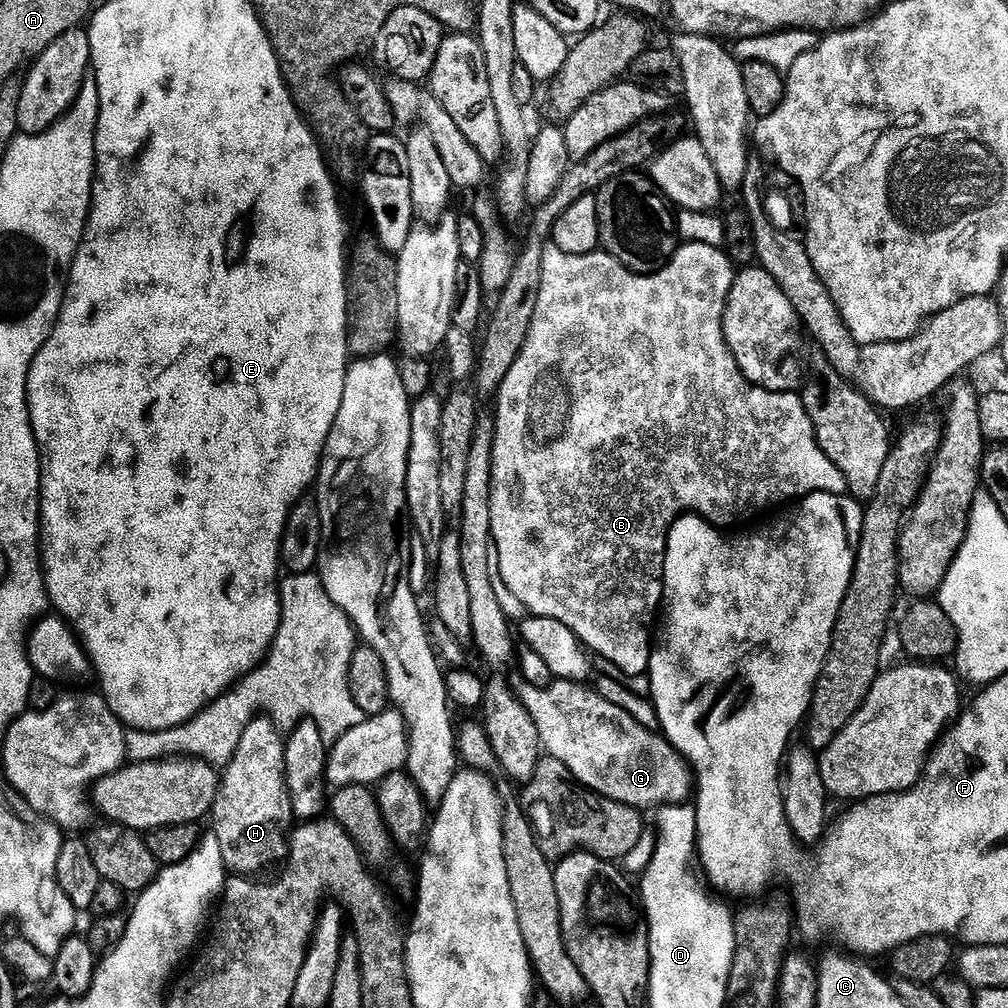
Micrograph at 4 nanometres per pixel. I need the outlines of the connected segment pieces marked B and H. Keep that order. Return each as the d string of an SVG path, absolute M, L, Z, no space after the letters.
M681 243L672 256L672 261L660 271L651 274L641 274L631 272L624 264L619 264L613 256L606 251L594 251L590 254L566 254L554 246L549 246L545 250L545 258L542 259L542 284L541 296L538 298L538 306L534 312L532 325L529 328L529 336L525 340L524 349L520 352L517 361L514 362L513 369L505 378L503 385L503 395L512 396L508 404L516 412L500 412L494 421L496 429L496 441L494 442L494 470L492 471L492 493L490 494L490 526L492 527L492 543L494 545L494 564L498 569L499 583L505 584L509 591L518 598L527 608L533 617L545 616L546 618L558 619L565 623L577 635L588 650L595 655L600 655L602 659L609 660L618 671L624 672L625 677L642 676L648 671L648 663L652 657L654 647L654 628L652 623L657 623L658 613L664 603L664 552L668 548L668 531L672 528L672 523L679 520L685 514L695 514L703 516L711 524L716 525L721 530L731 529L731 524L740 524L743 520L748 520L751 516L756 516L759 512L764 512L767 508L772 508L775 504L787 505L789 502L799 501L812 492L825 492L826 494L847 493L846 478L842 478L842 470L826 458L826 454L818 446L818 438L814 434L814 428L810 418L804 409L803 399L796 392L768 392L764 388L757 388L754 384L749 384L742 374L734 354L728 349L728 343L724 337L724 311L728 295L732 289L732 284L736 280L737 269L732 268L728 261L727 251L724 248L715 248L705 244Z
M257 718L246 726L238 750L234 750L232 761L223 769L220 776L220 792L210 813L212 820L211 835L218 838L222 846L224 867L232 874L260 874L267 864L283 861L288 854L290 829L294 824L292 803L288 797L288 787L284 781L284 745L285 737L271 718Z

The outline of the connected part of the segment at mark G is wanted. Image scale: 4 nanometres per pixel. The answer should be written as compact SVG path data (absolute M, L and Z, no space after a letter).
M559 679L548 688L535 688L525 682L520 686L518 699L534 720L534 726L538 726L543 751L565 764L573 777L588 787L585 789L591 790L605 800L616 800L619 804L628 804L641 810L669 804L683 804L693 795L694 773L688 761L651 727L639 724L633 716L626 714L626 710L610 702L604 704L607 698L600 695L599 691L587 692L587 687L579 683Z

